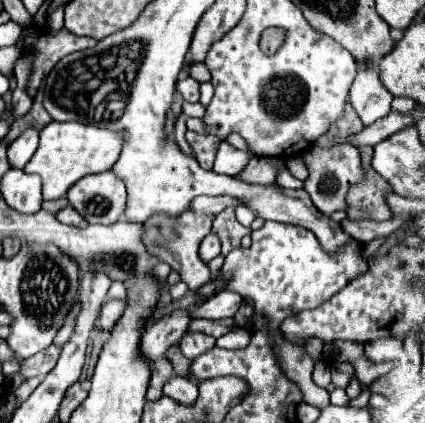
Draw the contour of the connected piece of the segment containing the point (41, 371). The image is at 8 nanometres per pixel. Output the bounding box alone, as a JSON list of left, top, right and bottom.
[18,345,60,379]

